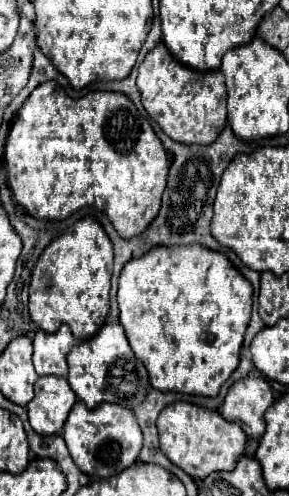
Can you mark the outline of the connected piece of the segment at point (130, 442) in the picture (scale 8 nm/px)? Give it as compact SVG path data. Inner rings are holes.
M77 401L65 421L63 437L75 465L83 473L89 473L91 477L99 477L99 479L115 477L123 469L131 467L137 461L143 445L143 433L133 411L111 403L101 403L89 409L85 403Z

